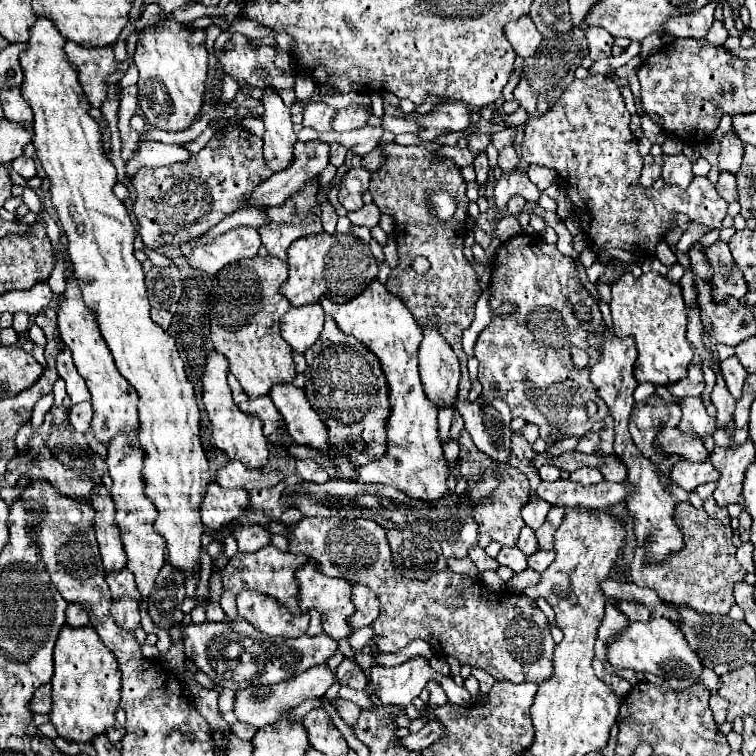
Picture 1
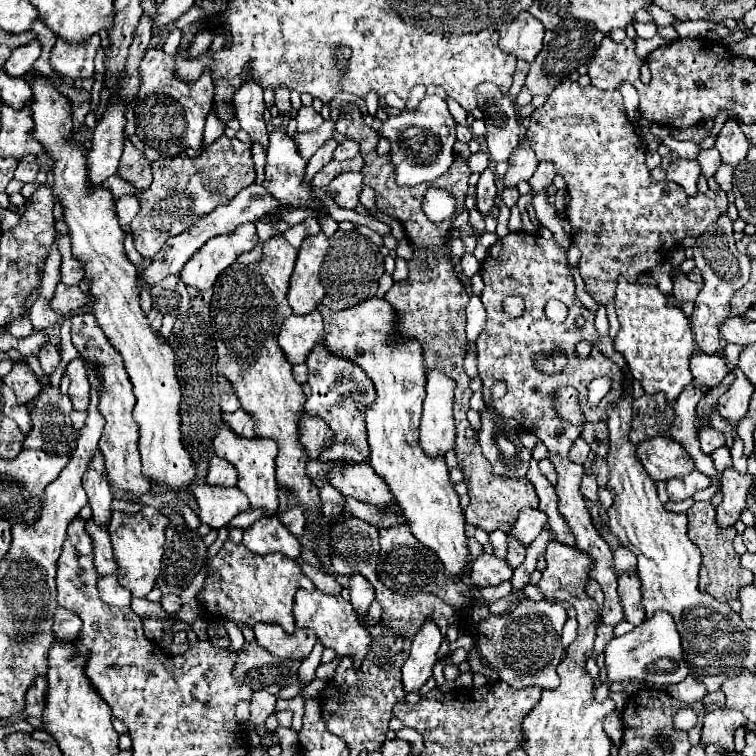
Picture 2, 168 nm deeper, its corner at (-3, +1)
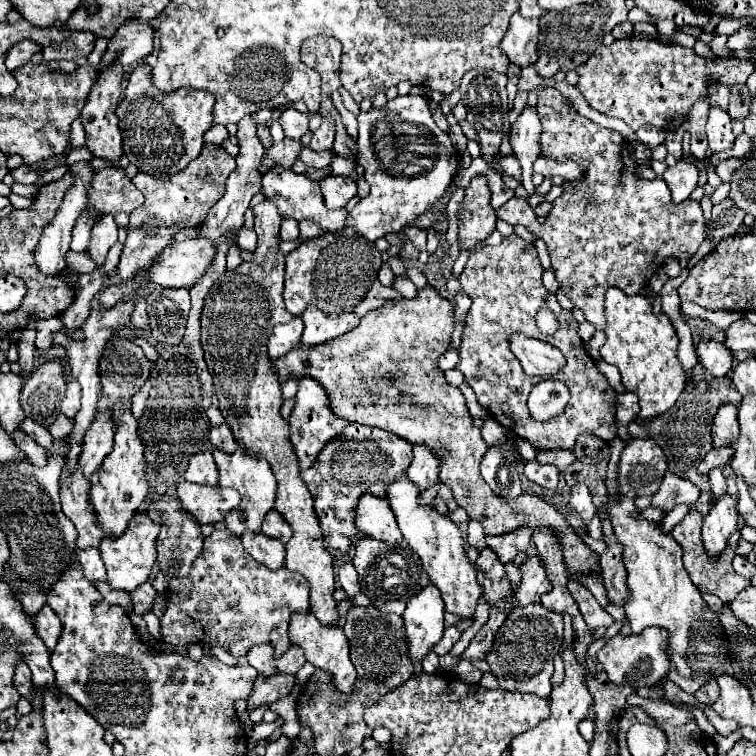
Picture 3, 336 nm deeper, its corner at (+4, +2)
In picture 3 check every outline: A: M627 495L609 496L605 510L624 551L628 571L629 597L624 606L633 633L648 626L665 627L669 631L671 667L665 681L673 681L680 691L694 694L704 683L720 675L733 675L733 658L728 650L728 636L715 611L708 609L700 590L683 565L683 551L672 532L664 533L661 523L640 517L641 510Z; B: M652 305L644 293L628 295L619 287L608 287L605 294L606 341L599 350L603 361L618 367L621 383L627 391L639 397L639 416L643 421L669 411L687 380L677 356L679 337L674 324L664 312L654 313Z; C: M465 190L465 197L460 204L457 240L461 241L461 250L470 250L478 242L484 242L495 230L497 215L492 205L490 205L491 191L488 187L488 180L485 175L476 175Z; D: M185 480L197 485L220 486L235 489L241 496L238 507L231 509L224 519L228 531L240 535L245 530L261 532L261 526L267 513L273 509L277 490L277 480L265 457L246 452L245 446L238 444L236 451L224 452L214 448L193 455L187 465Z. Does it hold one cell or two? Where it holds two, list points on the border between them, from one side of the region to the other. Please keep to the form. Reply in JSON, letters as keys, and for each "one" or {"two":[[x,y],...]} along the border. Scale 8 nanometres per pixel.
{"A":"one","B":"one","C":"one","D":{"two":[[211,451],[218,470],[218,485]]}}

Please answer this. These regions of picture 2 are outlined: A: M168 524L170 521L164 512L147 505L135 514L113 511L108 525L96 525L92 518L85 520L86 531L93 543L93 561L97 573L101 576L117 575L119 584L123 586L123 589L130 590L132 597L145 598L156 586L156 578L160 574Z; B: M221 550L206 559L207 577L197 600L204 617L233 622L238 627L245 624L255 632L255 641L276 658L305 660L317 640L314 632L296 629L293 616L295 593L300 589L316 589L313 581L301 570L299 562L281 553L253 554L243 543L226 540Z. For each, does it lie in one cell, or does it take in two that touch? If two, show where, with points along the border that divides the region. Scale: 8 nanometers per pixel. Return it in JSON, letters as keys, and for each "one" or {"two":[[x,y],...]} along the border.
{"A":{"two":[[108,525],[107,530],[113,557],[118,566],[117,574]]},"B":{"two":[[253,628],[258,622],[263,622],[277,623],[289,634],[296,629]]}}

